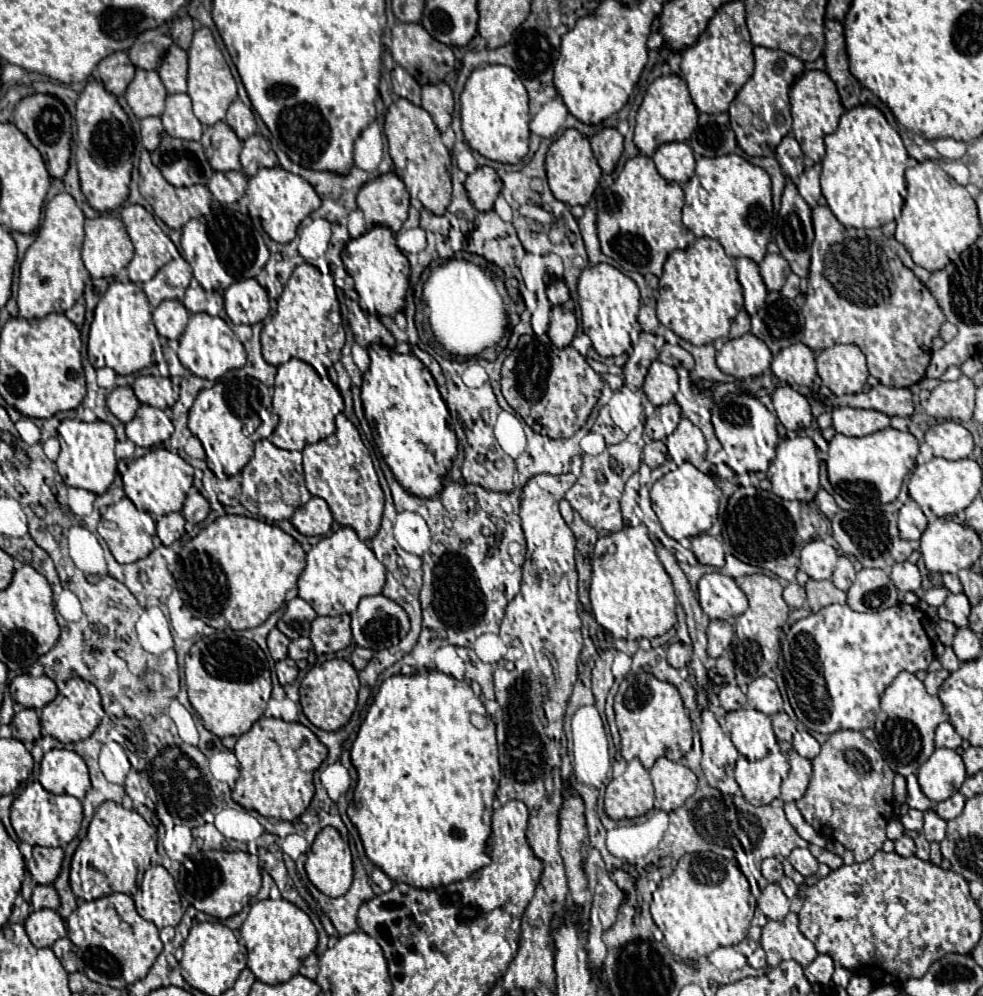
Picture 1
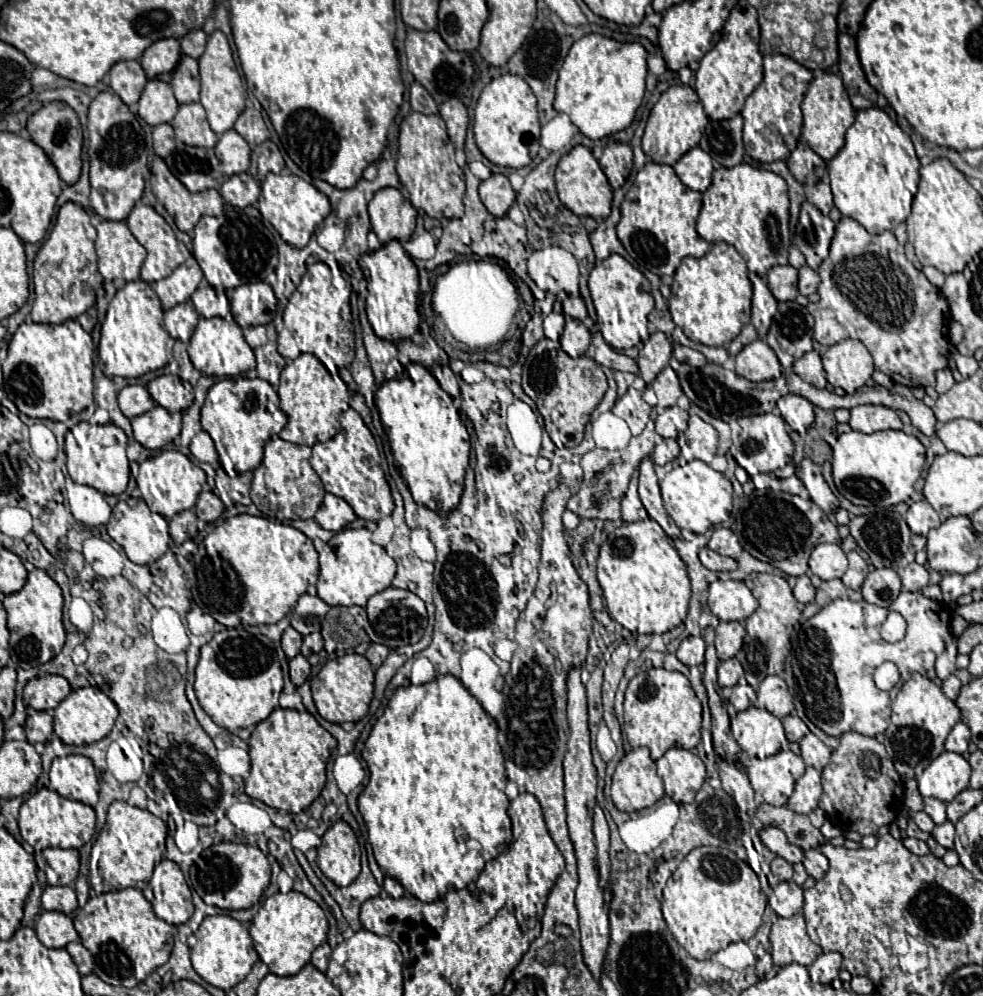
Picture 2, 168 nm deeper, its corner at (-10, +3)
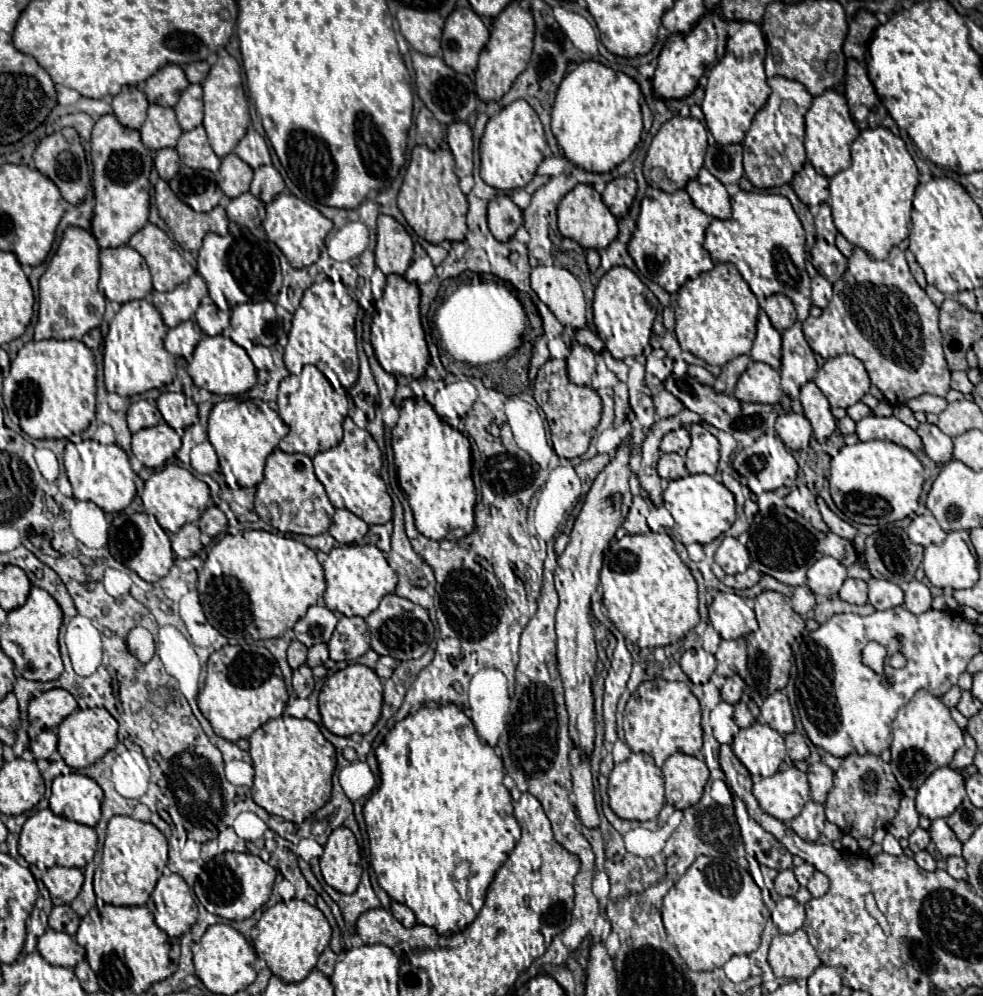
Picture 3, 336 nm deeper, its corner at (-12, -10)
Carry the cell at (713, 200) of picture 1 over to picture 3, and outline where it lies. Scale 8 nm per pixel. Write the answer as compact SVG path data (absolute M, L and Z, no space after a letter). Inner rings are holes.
M738 190L730 198L732 218L714 218L706 230L704 248L716 262L732 262L746 278L754 294L786 294L794 302L797 320L804 322L810 316L810 276L804 270L804 230L792 204L786 196L768 192Z

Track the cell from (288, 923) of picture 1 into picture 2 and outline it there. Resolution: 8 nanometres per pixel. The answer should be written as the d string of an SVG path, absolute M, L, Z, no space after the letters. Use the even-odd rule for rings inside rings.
M298 891L274 893L262 903L252 919L250 935L256 953L274 975L296 975L310 961L312 951L326 941L328 919L316 901Z

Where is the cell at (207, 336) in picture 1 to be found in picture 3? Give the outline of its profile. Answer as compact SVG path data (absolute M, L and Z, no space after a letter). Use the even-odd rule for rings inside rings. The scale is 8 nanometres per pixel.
M204 336L196 350L194 350L194 358L188 364L188 374L192 376L194 384L198 388L204 388L212 394L220 394L220 396L236 396L242 394L246 390L250 390L256 384L256 368L250 360L250 356L246 354L246 350L242 346L236 346L236 342L232 342L226 336Z

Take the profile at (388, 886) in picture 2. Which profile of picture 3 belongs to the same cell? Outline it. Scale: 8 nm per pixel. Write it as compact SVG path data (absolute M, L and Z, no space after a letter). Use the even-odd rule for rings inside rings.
M392 902L392 914L394 914L396 920L400 920L406 928L416 924L416 916L414 916L414 912L412 912L408 906L400 904L400 902Z

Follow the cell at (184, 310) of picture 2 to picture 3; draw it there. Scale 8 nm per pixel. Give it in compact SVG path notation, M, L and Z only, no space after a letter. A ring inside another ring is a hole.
M186 320L186 322L180 322L178 326L168 330L168 334L164 338L164 346L172 356L180 356L186 362L190 362L192 352L202 336L204 334L202 334L200 326L196 326L194 320Z

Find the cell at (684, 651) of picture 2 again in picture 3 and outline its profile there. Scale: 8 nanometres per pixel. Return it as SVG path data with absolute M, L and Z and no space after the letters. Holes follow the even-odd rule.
M686 650L680 658L680 666L694 684L704 684L716 668L716 658L704 650Z

